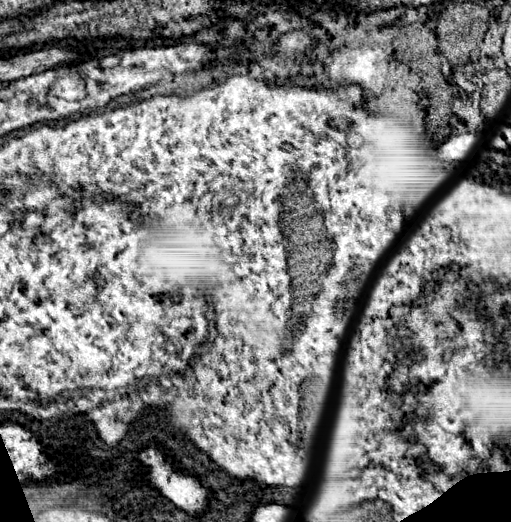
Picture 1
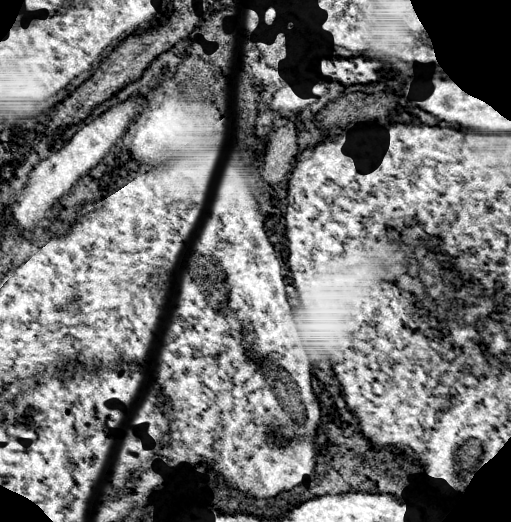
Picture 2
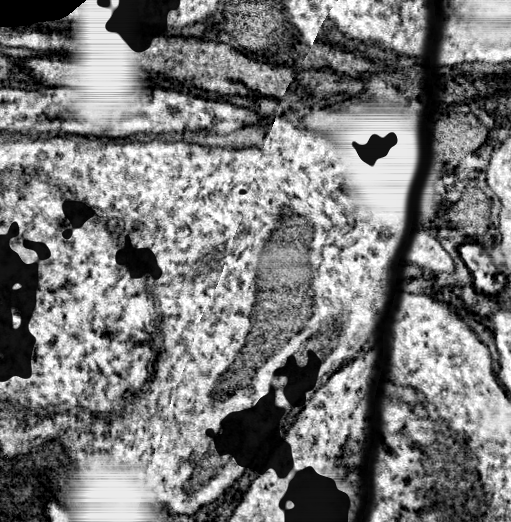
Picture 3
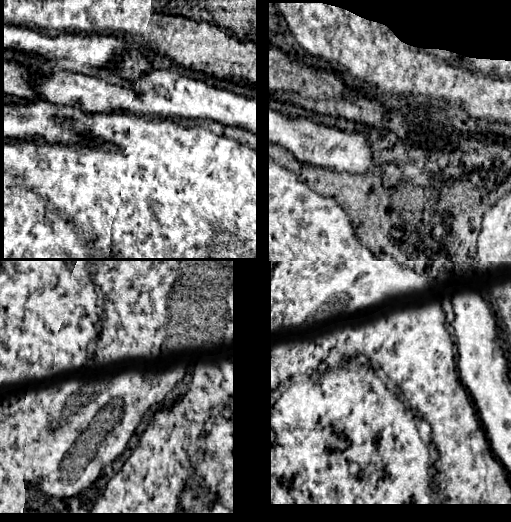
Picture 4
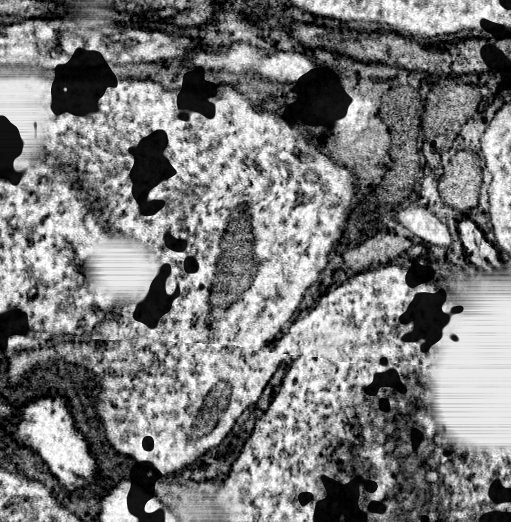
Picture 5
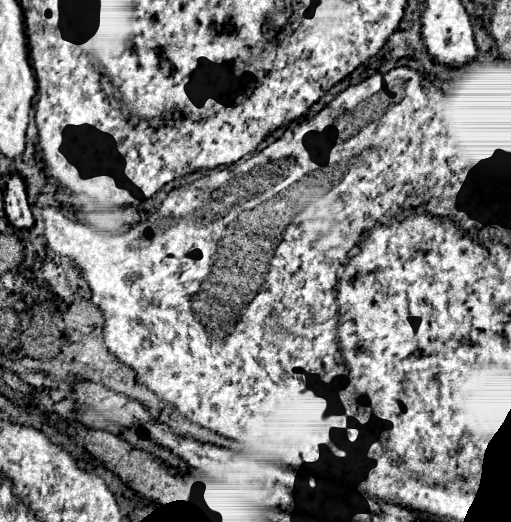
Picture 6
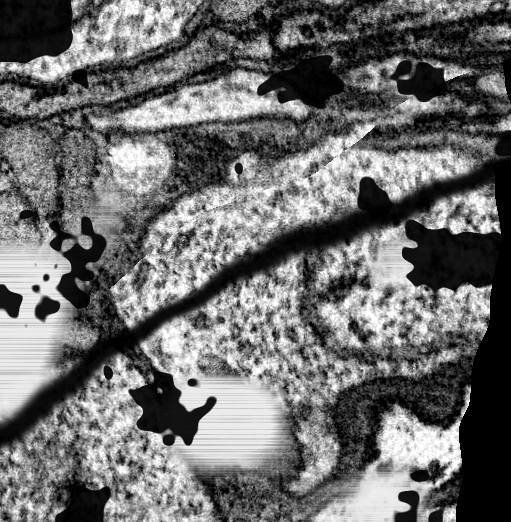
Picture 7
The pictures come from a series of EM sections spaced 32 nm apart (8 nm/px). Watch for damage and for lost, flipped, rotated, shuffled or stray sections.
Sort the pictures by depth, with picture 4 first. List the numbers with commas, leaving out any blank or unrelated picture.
4, 6, 3, 1, 5, 2, 7

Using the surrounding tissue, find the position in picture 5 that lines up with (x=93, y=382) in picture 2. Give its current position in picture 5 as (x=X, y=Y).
(x=62, y=203)

